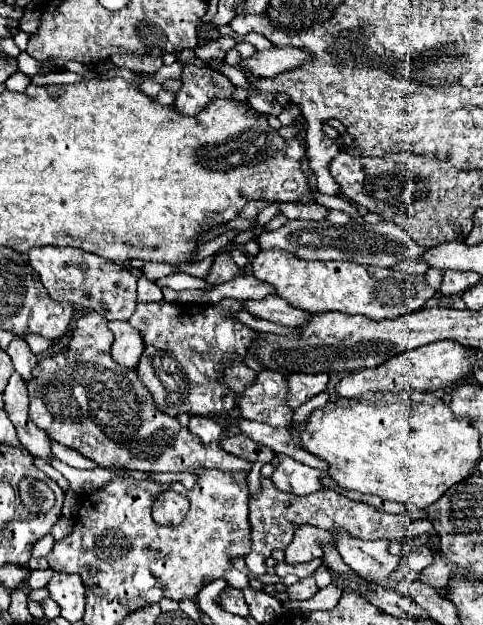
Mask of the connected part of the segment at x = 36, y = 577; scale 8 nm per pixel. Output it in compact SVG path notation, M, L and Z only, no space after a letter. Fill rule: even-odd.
M52 568L30 572L30 576L28 576L28 584L30 584L30 588L42 588L42 586L46 586L48 580L52 578L52 574L54 574Z

